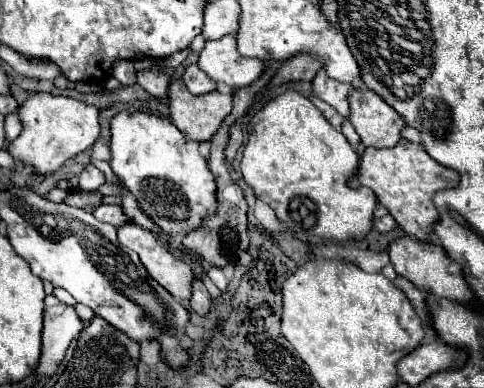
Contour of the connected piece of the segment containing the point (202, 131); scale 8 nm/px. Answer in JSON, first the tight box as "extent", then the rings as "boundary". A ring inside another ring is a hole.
{"extent":[168,80,232,142],"boundary":[[[176,80],[168,88],[170,120],[192,140],[204,142],[214,136],[226,114],[232,110],[232,94],[208,92],[194,96],[184,82]]]}

